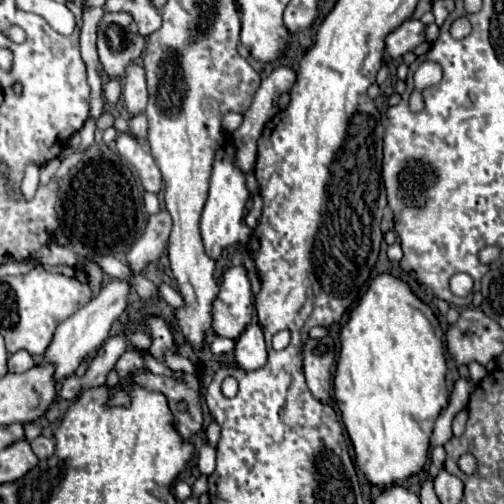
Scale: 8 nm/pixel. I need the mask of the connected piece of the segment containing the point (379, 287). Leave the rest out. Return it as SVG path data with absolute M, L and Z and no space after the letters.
M384 272L370 282L368 290L352 308L348 322L340 330L340 356L334 374L334 400L342 412L342 422L354 444L360 470L372 484L380 488L388 488L398 480L412 476L424 466L434 420L448 404L448 390L444 386L444 344L434 334L428 316L434 316L434 312L412 292L412 288L404 280Z

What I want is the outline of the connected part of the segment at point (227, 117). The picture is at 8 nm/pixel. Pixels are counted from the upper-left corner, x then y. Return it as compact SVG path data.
M228 112L228 114L224 114L222 128L224 128L226 132L234 132L234 130L240 126L240 122L242 122L242 114L238 114L238 112Z

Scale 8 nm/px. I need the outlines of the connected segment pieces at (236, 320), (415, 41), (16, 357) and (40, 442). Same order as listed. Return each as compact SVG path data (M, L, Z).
M244 266L228 268L212 302L212 330L218 336L238 340L254 314L252 284Z
M406 20L386 36L386 54L400 58L424 42L424 24L420 20Z
M20 350L20 352L16 352L16 354L10 354L10 358L8 358L8 372L22 374L22 372L28 372L34 364L36 364L34 358L32 358L28 352Z
M38 436L36 440L30 442L34 454L40 458L40 460L48 460L52 454L54 454L54 442L46 436Z

